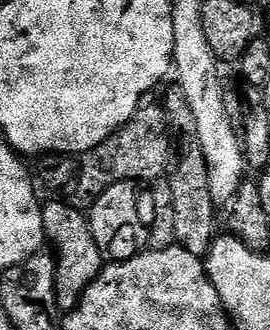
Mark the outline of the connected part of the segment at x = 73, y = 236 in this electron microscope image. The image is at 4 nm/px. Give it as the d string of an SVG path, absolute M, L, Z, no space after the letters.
M52 200L48 204L47 201L41 207L40 213L44 235L56 261L56 301L61 313L67 314L75 310L90 282L98 278L98 274L104 269L106 257L98 242L94 242L87 215L75 203Z

